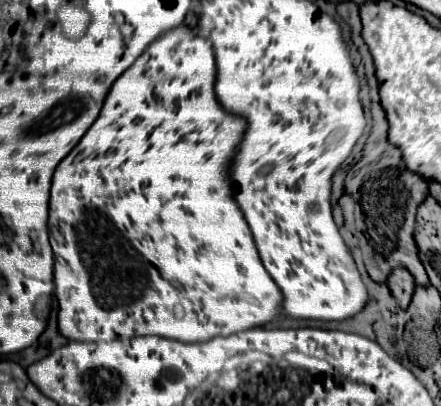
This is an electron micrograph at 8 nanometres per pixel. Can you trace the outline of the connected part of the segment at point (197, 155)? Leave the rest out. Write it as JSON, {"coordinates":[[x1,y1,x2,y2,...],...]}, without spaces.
{"coordinates":[[178,26,170,32,166,32,164,36,160,36,156,42,152,42,144,54,112,84,108,96,106,96,106,102,102,106,102,112,98,116,98,120,90,126,90,130,82,136,82,140,78,142,78,146,58,164,56,172,54,172,54,178,52,178,52,192,50,192,50,218,48,218,48,224,50,224,50,230,52,230,52,236,50,236,50,244,52,244,52,250,54,250,54,256,56,256,56,266,54,266,54,278,56,278,56,296,58,296,58,302,60,302,60,312,58,312,58,328,60,332,70,338,70,340,82,340,82,342,102,342,102,340,130,340,132,336,146,336,146,334,154,334,154,336,164,336,164,338,172,338,172,340,180,340,180,342,206,342,214,336,230,336,230,334,236,334,236,332,242,332,242,330,248,330,248,328,256,328,256,326,262,326,266,322,270,322,272,318,280,316,280,308,282,308,282,294,276,286,276,282,270,278,270,274,264,270,262,262,260,262,260,256,258,256,258,250,256,250,256,244,252,240,252,234,250,234,250,228,246,224,246,220,242,218,242,212,238,208,238,204,234,202,232,198,232,186,230,186,230,178,228,178,228,162,232,160,234,156,234,150,236,146,240,144,240,138,244,134,244,122,238,118,238,116,232,116,228,114,216,100,214,96,214,90,212,90,212,84,214,84,214,74,216,74,216,66,214,66,214,54,212,54,212,44,210,40,200,40,196,38,194,30,186,28,186,26]]}

